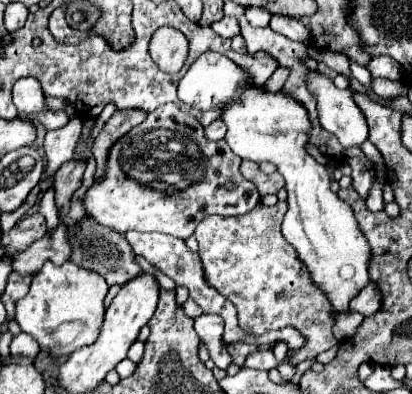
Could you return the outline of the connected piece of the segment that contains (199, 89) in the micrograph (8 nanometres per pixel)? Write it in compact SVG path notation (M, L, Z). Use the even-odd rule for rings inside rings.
M205 52L201 54L191 68L185 72L185 76L179 82L179 100L183 104L193 104L199 110L211 110L217 104L225 104L225 110L221 114L221 118L227 124L227 144L231 146L231 150L243 158L243 160L251 160L251 162L273 162L277 166L277 170L283 174L285 178L285 188L287 188L287 204L289 210L283 218L281 224L281 234L283 238L295 248L297 258L305 264L305 268L309 270L309 278L311 284L315 284L329 300L329 304L338 312L349 309L349 302L369 284L369 262L371 262L371 246L367 242L367 238L363 236L353 210L349 204L345 204L333 190L331 190L331 178L325 166L317 164L313 160L313 156L307 154L305 144L309 140L309 116L305 114L305 108L299 102L293 102L293 98L289 98L283 92L277 94L269 94L263 88L247 88L245 86L245 72L235 66L229 58L217 54L217 52Z

